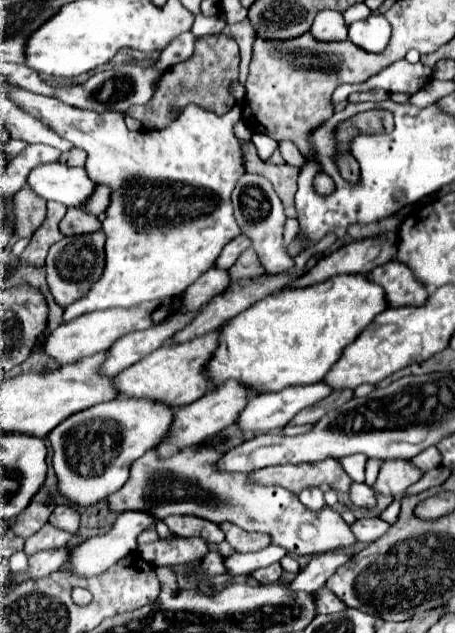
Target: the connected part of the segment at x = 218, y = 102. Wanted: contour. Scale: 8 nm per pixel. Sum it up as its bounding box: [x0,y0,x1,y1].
[125,36,239,130]

